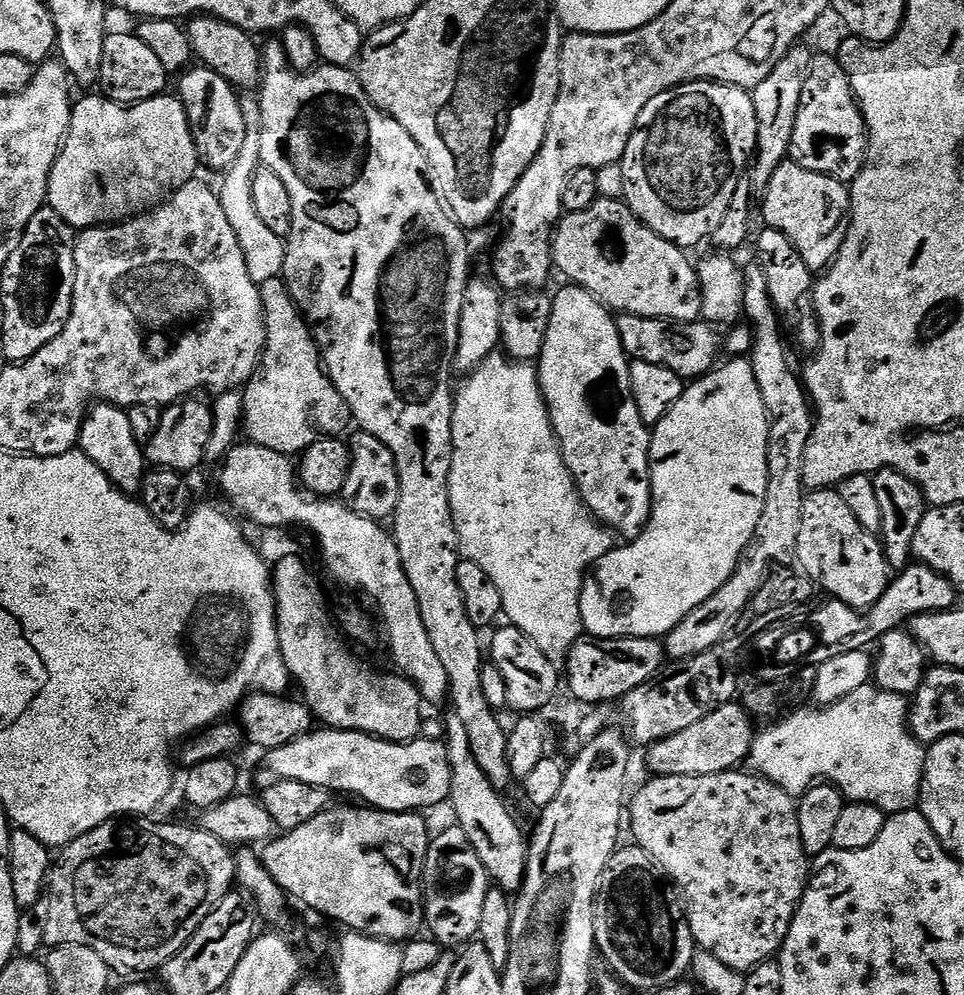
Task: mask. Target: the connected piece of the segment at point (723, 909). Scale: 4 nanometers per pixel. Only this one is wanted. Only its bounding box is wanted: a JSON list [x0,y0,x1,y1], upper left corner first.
[626,770,810,974]

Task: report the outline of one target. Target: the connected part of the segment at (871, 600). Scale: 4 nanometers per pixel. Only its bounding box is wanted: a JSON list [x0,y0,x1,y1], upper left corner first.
[794,488,890,610]

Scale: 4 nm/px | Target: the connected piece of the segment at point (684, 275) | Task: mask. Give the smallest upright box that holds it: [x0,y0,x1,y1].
[552,198,702,324]

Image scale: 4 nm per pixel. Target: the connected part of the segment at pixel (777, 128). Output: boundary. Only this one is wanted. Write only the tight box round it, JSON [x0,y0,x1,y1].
[750,46,813,194]

